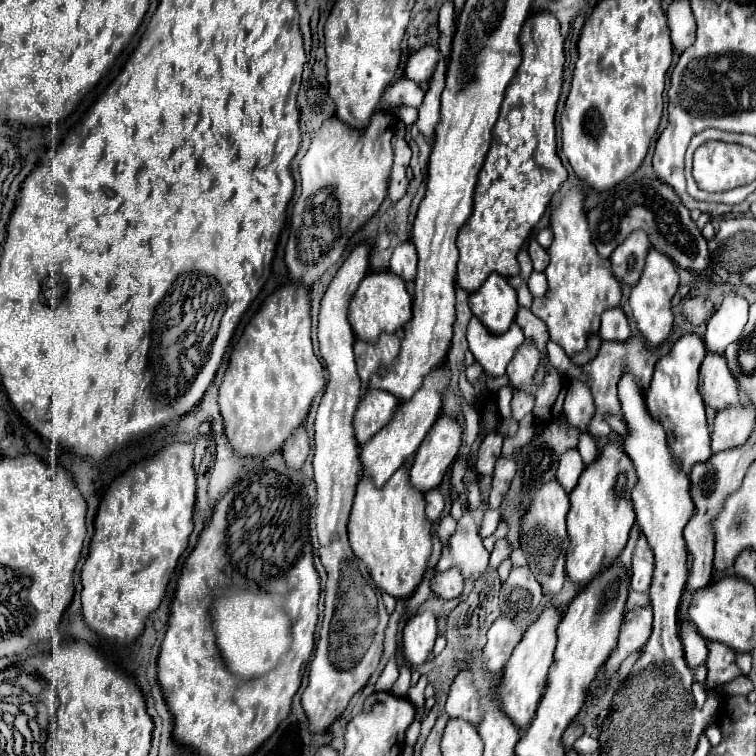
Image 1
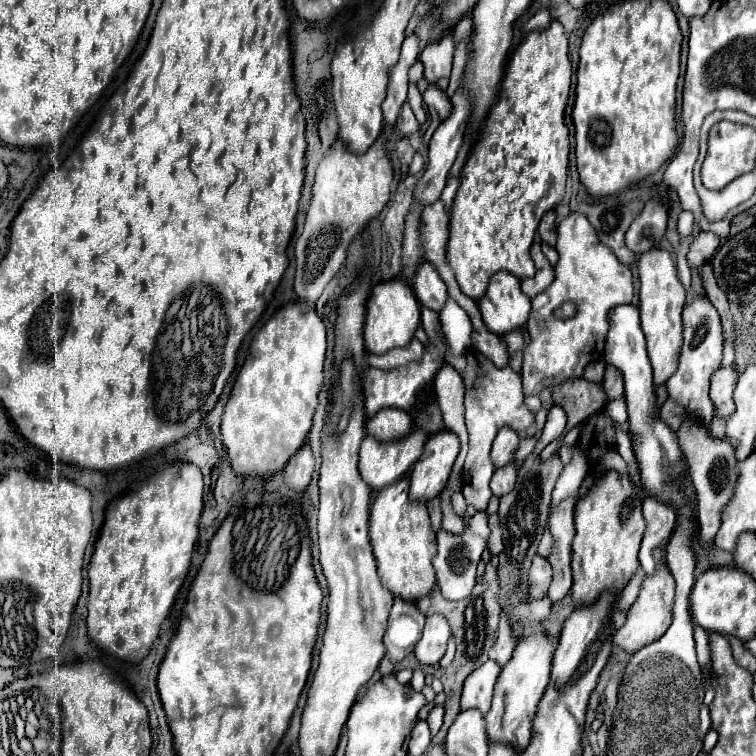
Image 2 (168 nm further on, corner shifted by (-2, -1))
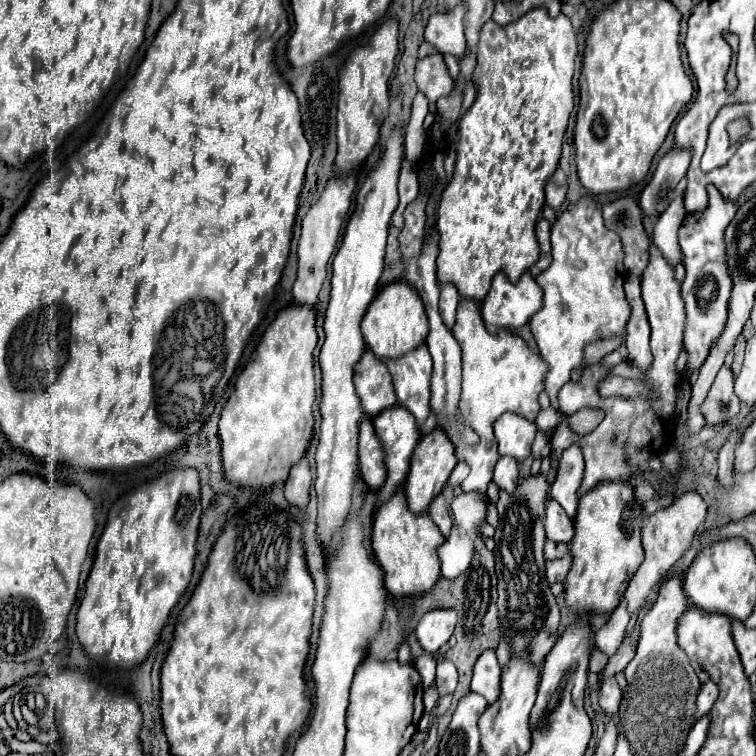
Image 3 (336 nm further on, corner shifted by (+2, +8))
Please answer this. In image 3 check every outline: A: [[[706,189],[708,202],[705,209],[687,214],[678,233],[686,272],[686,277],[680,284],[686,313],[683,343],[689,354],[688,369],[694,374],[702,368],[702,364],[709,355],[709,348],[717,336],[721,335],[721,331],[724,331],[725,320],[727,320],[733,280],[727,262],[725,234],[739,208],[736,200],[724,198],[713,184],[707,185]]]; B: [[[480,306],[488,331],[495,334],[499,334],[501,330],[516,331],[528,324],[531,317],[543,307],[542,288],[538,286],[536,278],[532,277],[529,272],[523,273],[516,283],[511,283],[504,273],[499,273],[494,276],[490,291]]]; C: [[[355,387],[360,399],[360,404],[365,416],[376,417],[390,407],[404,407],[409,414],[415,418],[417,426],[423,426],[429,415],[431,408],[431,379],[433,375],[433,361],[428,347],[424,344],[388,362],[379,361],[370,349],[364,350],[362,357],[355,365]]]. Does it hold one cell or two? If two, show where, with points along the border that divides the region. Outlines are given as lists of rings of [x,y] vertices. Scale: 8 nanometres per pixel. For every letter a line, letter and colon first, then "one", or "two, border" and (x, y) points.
A: one
B: one
C: two, border (385, 362), (385, 367), (395, 391), (397, 405)

